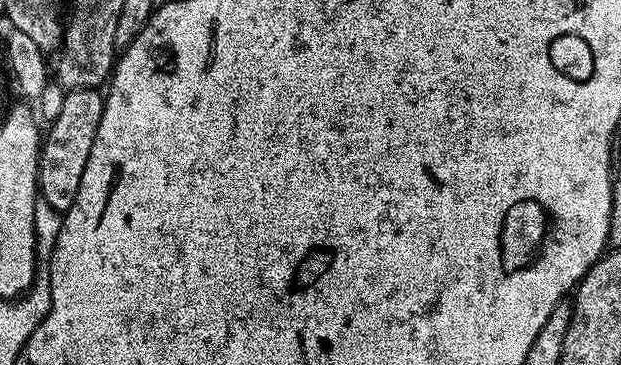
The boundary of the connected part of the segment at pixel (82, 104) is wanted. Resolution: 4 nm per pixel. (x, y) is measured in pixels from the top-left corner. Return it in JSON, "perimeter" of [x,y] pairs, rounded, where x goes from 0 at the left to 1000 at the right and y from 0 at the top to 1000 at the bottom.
{"perimeter":[[[163,244],[110,247],[101,263],[97,318],[79,337],[61,416],[61,529],[66,551],[76,553],[84,570],[103,581],[116,570],[122,548],[122,526],[129,526],[129,493],[135,482],[135,460],[142,449],[142,427],[148,427],[148,395],[155,395],[155,362],[161,351],[161,318],[171,293],[167,258]]]}

